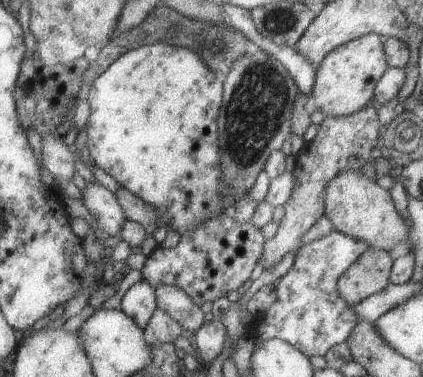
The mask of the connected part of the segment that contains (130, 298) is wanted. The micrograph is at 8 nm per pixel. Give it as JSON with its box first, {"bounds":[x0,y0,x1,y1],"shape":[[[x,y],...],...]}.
{"bounds":[119,279,156,330],"shape":[[[144,279],[134,282],[123,294],[119,310],[143,330],[156,310],[154,289]]]}

